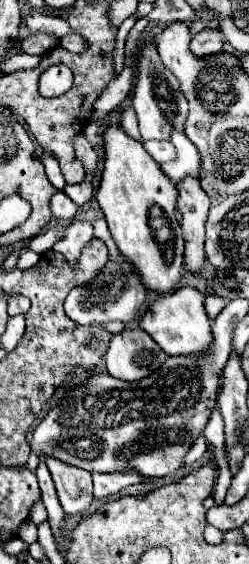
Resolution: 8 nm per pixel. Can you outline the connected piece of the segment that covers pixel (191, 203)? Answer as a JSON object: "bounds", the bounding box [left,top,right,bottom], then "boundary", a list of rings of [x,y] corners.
{"bounds":[176,176,210,274],"boundary":[[[186,176],[176,184],[178,198],[176,208],[182,214],[182,236],[184,236],[184,270],[190,274],[200,274],[206,264],[204,256],[204,222],[210,208],[210,196],[200,188],[198,178]]]}

